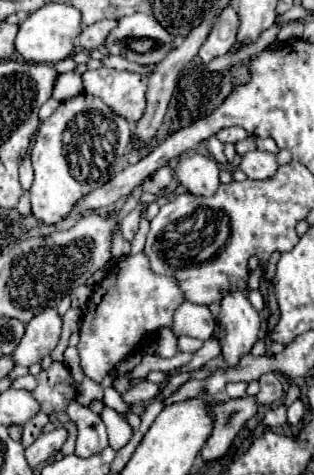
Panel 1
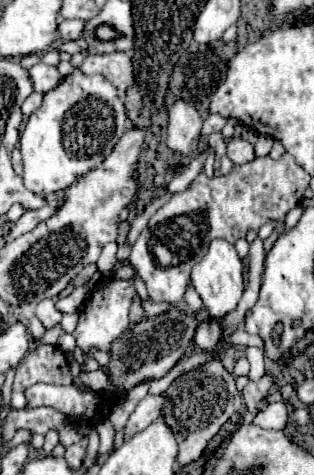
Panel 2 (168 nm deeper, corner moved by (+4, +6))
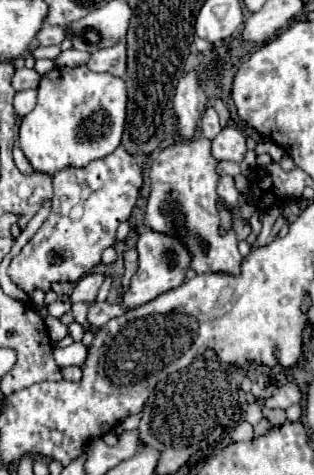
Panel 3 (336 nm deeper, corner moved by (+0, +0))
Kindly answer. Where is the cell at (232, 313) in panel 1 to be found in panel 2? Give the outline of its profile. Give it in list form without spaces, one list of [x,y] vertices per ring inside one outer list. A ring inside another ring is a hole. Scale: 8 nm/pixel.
[[[214,240],[210,244],[210,250],[204,256],[204,260],[200,264],[196,264],[196,268],[192,270],[192,286],[204,300],[204,308],[206,308],[208,316],[220,320],[228,312],[236,310],[236,306],[244,294],[244,276],[242,276],[242,262],[240,262],[234,246],[228,244],[226,240]]]

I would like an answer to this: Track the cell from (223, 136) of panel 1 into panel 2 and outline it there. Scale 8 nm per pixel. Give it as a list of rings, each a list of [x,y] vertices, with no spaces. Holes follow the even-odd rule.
[[[208,114],[204,118],[204,126],[202,126],[202,136],[210,136],[212,132],[220,132],[226,126],[226,118],[218,116],[218,114]]]

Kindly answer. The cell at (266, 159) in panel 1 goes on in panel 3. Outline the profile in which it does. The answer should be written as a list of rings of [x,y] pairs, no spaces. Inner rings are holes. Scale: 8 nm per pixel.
[[[229,124],[212,140],[212,156],[218,160],[242,162],[246,154],[246,136],[235,125]]]

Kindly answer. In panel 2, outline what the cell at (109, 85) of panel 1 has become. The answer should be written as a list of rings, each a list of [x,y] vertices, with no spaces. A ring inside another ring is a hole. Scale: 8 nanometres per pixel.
[[[126,52],[90,54],[90,56],[86,56],[86,60],[78,68],[86,76],[94,76],[94,74],[104,76],[106,80],[116,84],[116,90],[120,94],[126,94],[126,90],[132,88],[134,68],[132,68],[132,58]]]

